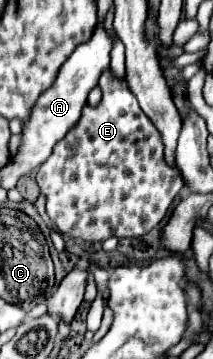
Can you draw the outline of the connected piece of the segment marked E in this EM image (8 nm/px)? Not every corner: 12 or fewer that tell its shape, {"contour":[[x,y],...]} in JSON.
{"contour":[[126,81],[36,183],[62,235],[140,237],[184,187]]}

